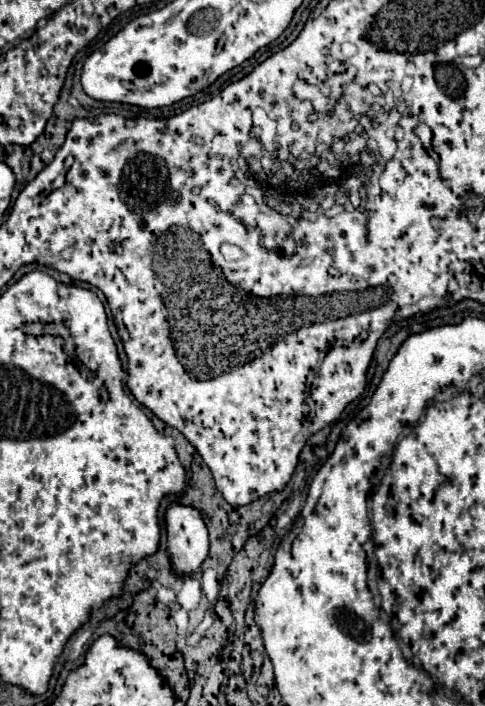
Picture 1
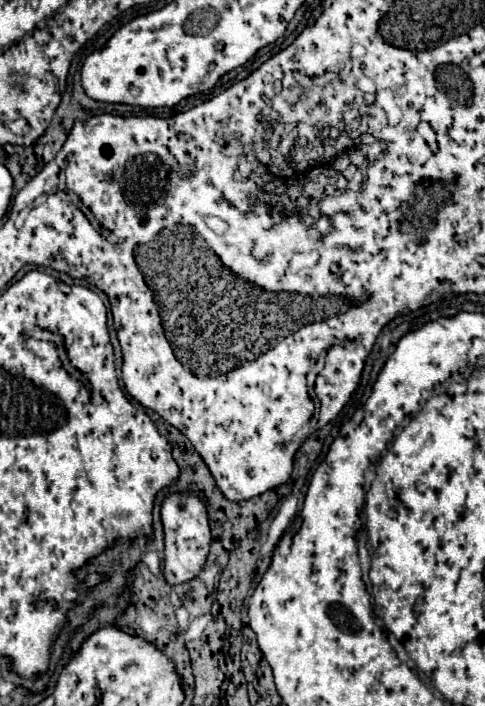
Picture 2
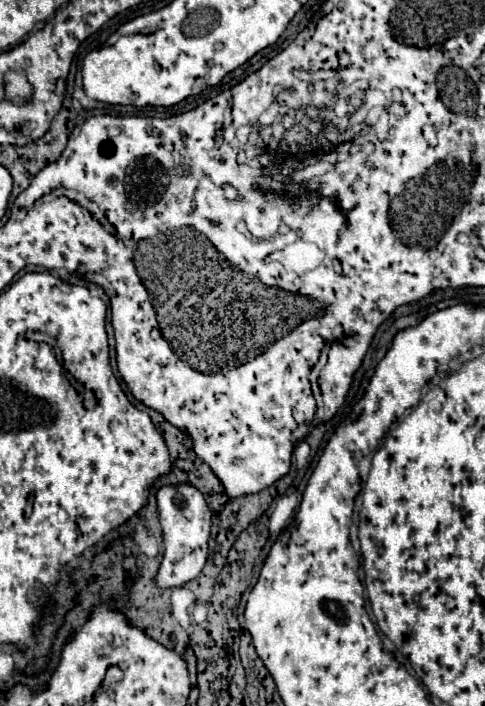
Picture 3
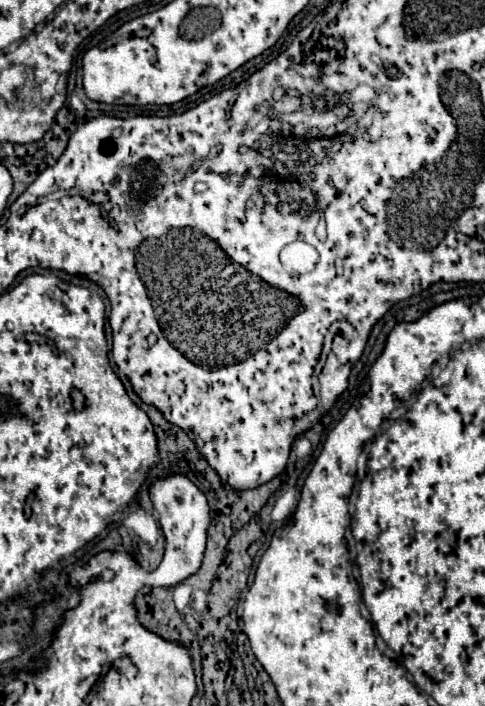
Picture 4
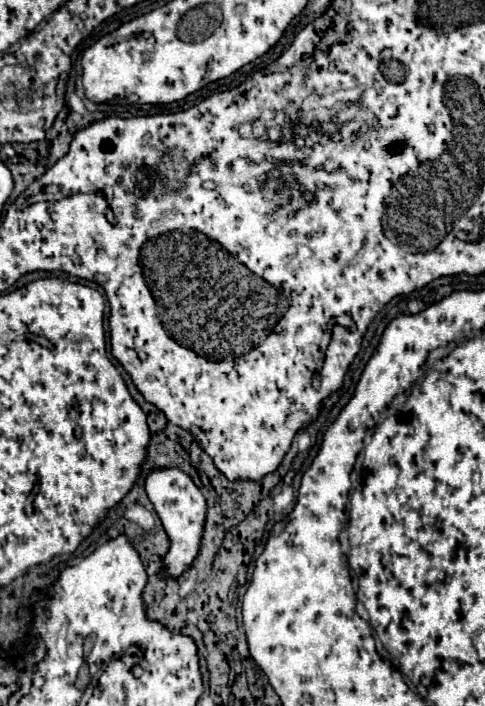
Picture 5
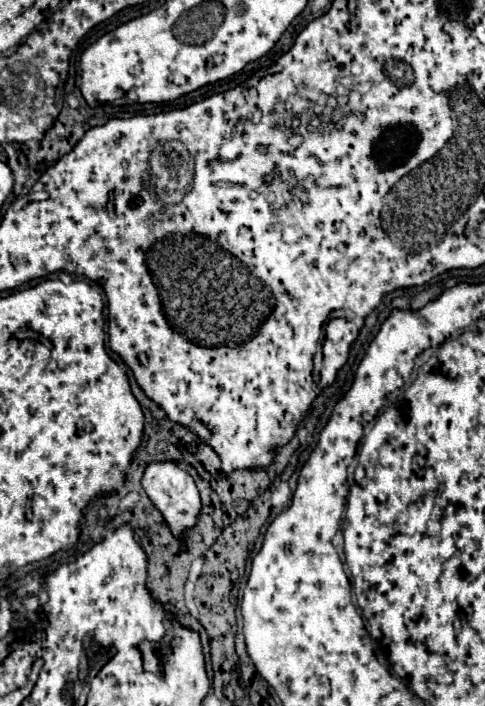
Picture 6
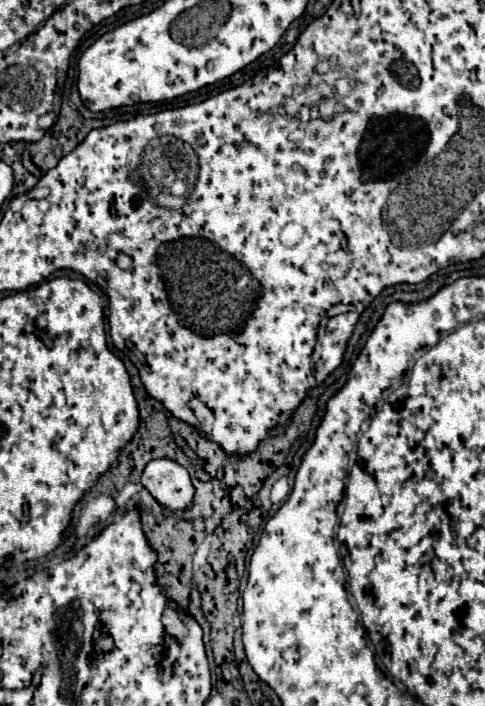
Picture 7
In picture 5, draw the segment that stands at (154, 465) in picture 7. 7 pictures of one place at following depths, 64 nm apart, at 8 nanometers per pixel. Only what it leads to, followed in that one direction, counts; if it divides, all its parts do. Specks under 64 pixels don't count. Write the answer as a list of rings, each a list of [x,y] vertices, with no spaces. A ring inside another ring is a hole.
[[[178,468],[150,472],[146,478],[146,494],[154,504],[154,510],[170,538],[170,550],[162,570],[170,570],[170,580],[180,578],[194,564],[194,558],[200,550],[202,530],[206,520],[206,500],[198,490],[198,486],[190,480],[190,476]]]

